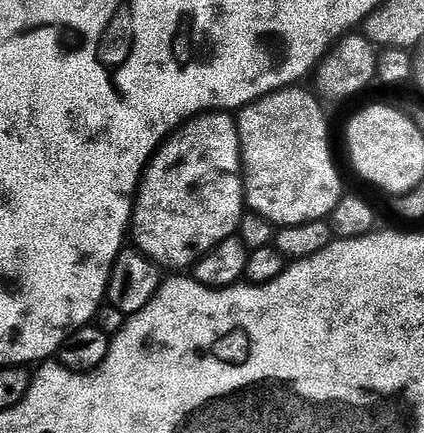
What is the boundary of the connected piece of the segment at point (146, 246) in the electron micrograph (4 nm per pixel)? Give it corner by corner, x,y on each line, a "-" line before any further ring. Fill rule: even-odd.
211,113
201,116
181,128
181,131
159,150
147,168
146,174
140,184
140,192
136,197
136,216
132,224
133,232
138,233
137,250
160,265
171,263
174,267
193,268
194,264
197,263
203,255
211,251
220,241
235,238
235,236
239,234
243,218
247,214
247,211
248,204
246,202
246,185
244,182
242,142
240,141
240,133
238,132
238,124
235,116
230,113

